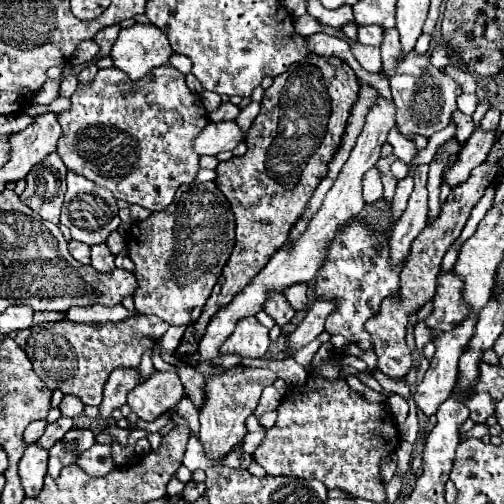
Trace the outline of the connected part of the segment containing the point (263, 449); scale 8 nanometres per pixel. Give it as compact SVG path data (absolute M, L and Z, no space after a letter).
M309 373L303 385L292 387L284 395L284 401L278 411L278 421L266 431L266 439L254 451L254 459L266 469L268 475L318 479L328 489L342 489L354 497L382 503L386 499L386 493L380 479L380 459L394 453L400 443L396 423L382 407L384 405L366 403L362 395L352 391L342 377L336 383L330 383L317 373Z

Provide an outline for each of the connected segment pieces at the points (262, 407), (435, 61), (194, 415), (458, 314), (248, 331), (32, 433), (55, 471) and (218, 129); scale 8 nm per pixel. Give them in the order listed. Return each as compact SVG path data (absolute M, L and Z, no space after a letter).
M273 385L265 387L259 399L259 403L254 411L256 419L260 419L260 417L262 417L266 411L275 409L281 399L282 395L275 389Z
M438 45L434 51L432 51L432 57L430 57L430 63L438 69L446 67L450 63L450 53L448 53L448 47L446 45Z
M188 395L182 397L182 401L174 407L174 411L176 411L178 417L182 417L182 419L188 423L190 431L198 433L198 427L200 427L200 425L198 425L198 409L194 407L194 403L192 403L192 399L190 399Z
M440 273L438 289L434 295L434 313L426 319L426 325L438 331L450 331L456 323L464 319L464 303L460 303L460 279L456 275Z
M244 317L236 323L236 331L224 341L220 353L240 353L242 357L262 357L270 345L268 329L256 317Z
M44 419L30 423L30 425L26 427L26 431L24 431L24 445L26 445L26 447L32 445L32 443L44 433L44 427L46 427L46 421L44 421Z
M70 429L64 439L56 441L52 447L50 447L50 461L48 461L48 475L52 479L56 479L60 475L60 471L66 467L66 465L72 465L78 461L78 457L88 449L92 447L92 443L96 443L94 439L94 433L90 429Z
M210 121L194 139L194 151L198 155L218 155L220 151L232 151L242 139L244 133L236 125L236 121Z

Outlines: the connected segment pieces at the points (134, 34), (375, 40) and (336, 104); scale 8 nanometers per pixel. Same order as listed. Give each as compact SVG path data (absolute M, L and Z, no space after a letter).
M154 25L120 29L120 35L110 51L114 67L124 71L132 81L138 81L154 67L168 63L170 55L172 47L166 35Z
M366 25L366 27L358 27L358 41L362 45L372 45L372 47L380 47L382 43L382 27L376 25Z
M312 55L306 63L292 65L290 71L274 77L274 83L266 89L260 103L262 109L246 133L246 155L232 157L216 167L214 183L226 195L236 217L236 245L200 319L186 327L186 333L174 351L176 359L180 357L186 363L198 351L198 343L210 317L226 307L284 245L292 223L300 219L300 211L304 211L304 203L308 203L308 195L312 195L328 171L328 159L332 159L340 145L358 89L360 81L352 67L334 55Z

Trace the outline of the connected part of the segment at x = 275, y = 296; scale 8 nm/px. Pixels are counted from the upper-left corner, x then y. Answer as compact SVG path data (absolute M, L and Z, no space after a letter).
M270 291L270 293L266 295L264 311L266 311L270 317L274 317L274 321L276 321L280 327L284 327L284 325L294 317L294 309L292 309L292 305L284 299L282 291Z

